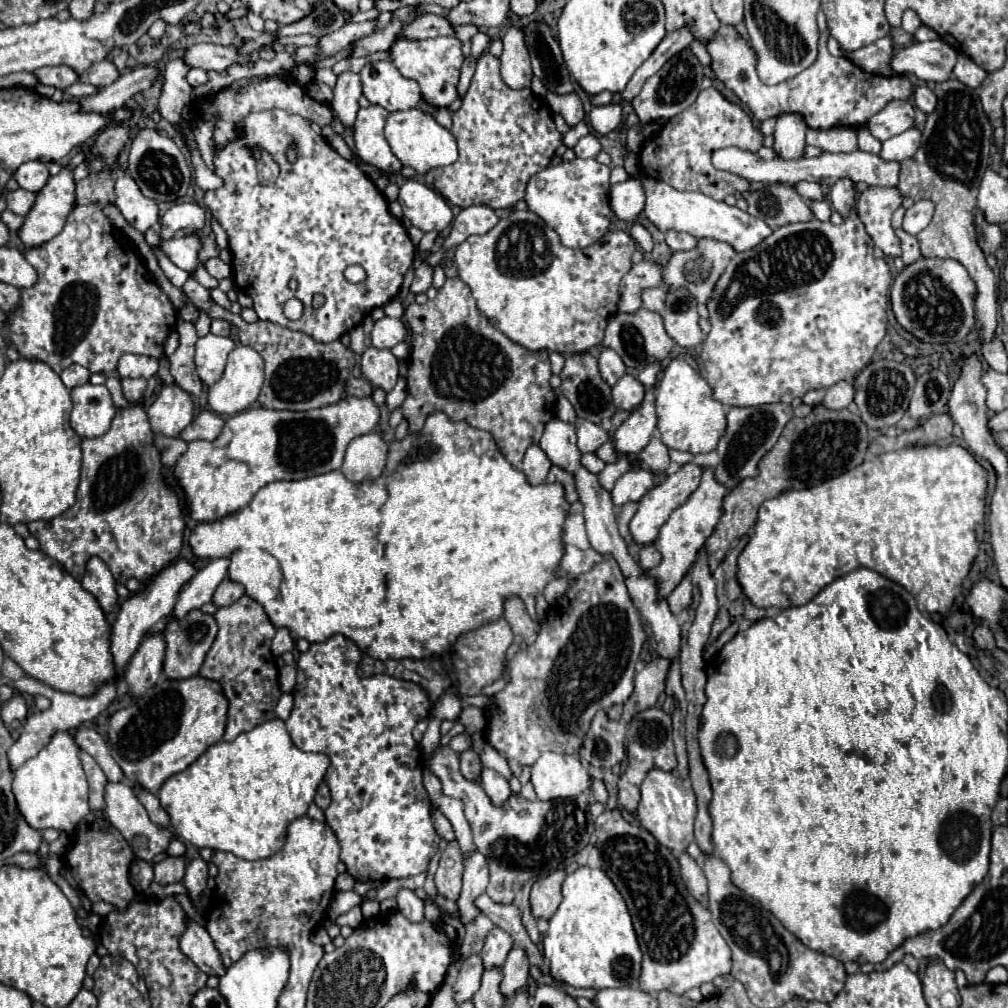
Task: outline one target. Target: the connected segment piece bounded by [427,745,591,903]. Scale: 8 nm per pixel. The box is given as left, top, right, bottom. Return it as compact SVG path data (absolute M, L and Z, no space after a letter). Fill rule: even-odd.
M439 745L429 757L429 771L443 783L443 793L459 797L465 805L465 817L473 831L473 841L479 853L487 857L491 881L487 895L495 903L511 903L515 893L531 879L553 873L561 863L581 851L591 835L587 831L587 799L553 799L553 801L529 801L519 793L513 793L505 805L493 805L481 785L465 779L457 767L459 753L449 745Z

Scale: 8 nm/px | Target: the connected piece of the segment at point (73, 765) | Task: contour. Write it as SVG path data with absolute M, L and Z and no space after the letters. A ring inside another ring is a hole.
M65 731L53 733L51 741L39 751L39 755L25 761L25 765L13 773L11 787L19 813L37 831L57 829L71 833L91 811L87 805L87 779L79 759L79 747Z

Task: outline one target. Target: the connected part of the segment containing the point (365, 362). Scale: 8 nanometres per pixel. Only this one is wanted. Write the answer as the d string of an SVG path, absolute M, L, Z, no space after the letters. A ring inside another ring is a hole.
M369 347L361 357L363 377L367 377L375 387L391 391L399 377L399 361L395 355L389 349Z

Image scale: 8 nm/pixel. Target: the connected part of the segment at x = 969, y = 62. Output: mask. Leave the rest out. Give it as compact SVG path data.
M961 53L961 55L957 57L955 67L953 67L953 75L955 75L955 79L959 79L961 83L977 89L977 87L983 83L983 79L987 77L987 71L981 69L971 57L965 57L965 55Z

